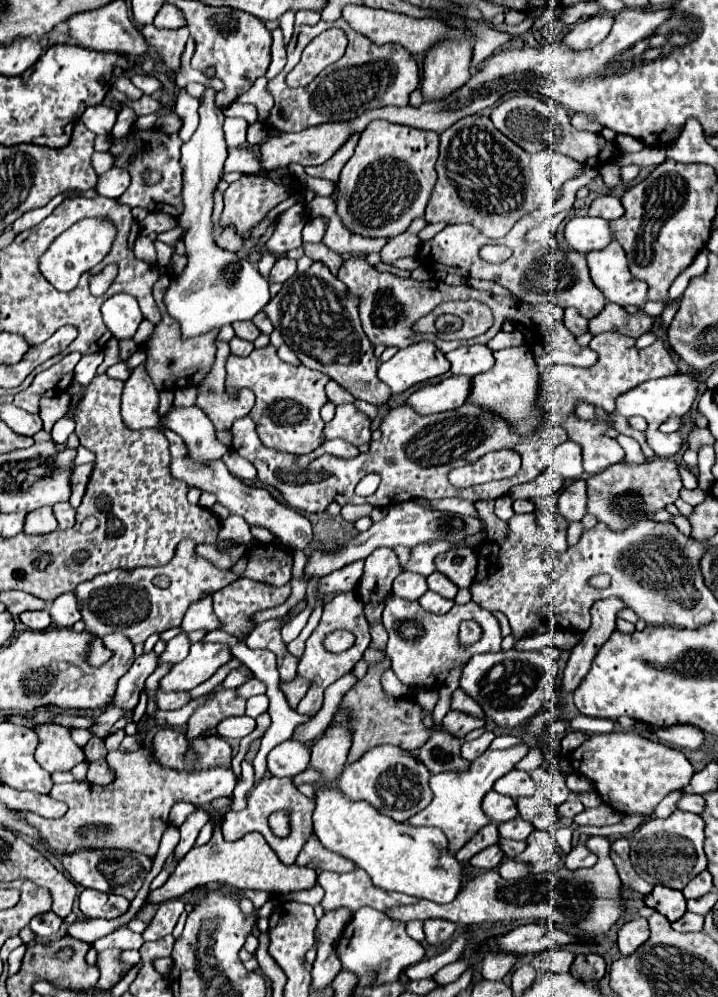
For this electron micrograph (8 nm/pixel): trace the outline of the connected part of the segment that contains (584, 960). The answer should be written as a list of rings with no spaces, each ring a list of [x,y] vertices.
[[[588,953],[588,955],[576,955],[570,973],[580,981],[600,981],[606,973],[606,963],[600,955]]]

